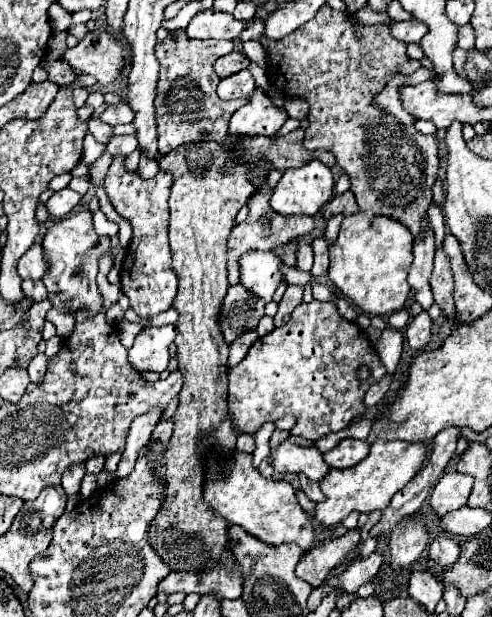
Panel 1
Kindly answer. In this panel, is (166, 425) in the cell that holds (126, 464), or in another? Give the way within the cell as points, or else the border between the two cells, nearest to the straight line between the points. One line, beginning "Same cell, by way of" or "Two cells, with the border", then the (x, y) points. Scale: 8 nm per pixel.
Two cells, with the border (150, 444), (152, 432), (154, 431), (156, 424), (159, 424), (161, 421)

